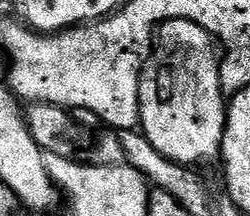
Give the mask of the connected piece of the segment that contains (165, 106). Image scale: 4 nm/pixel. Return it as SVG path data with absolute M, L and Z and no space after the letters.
M168 20L165 24L161 24L156 30L154 43L152 45L152 53L148 55L148 60L144 63L144 69L140 72L140 114L138 117L139 127L144 133L144 137L150 142L150 146L154 146L154 150L158 150L158 154L162 154L166 158L170 158L176 164L186 164L189 166L201 166L207 160L212 160L221 155L220 143L224 141L224 125L226 123L226 95L220 88L220 65L218 63L218 52L214 47L214 39L206 29L200 25L196 25L189 20Z

